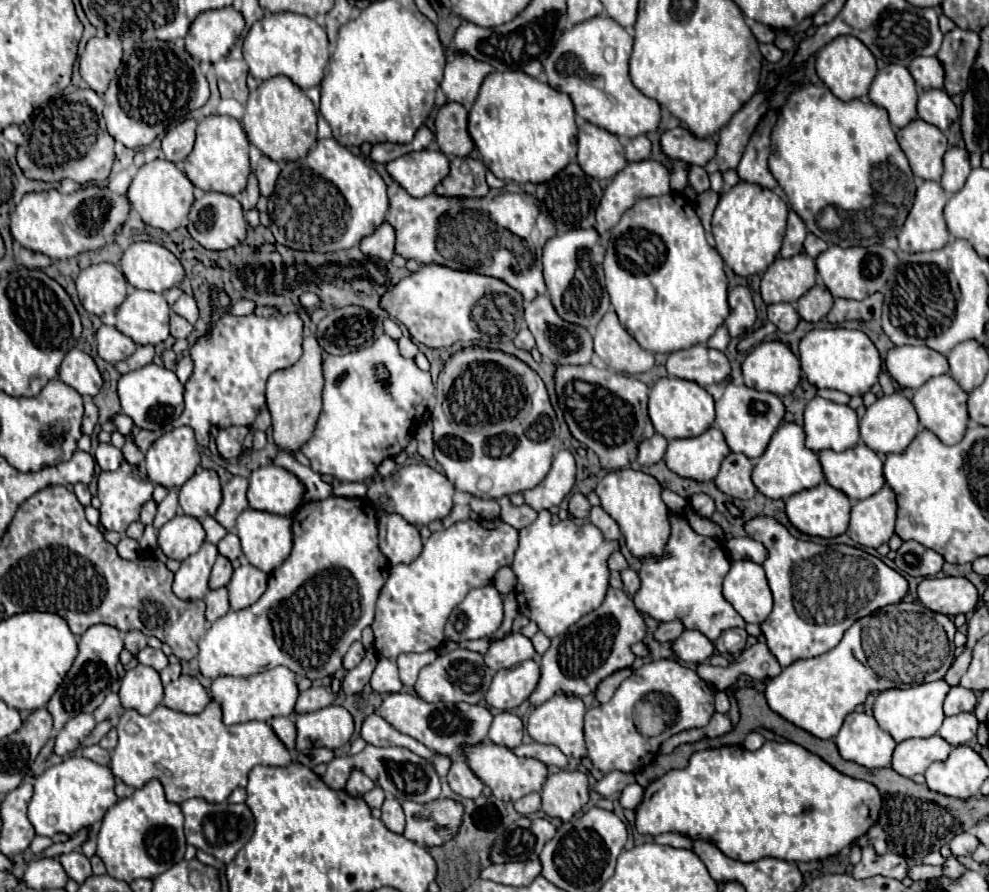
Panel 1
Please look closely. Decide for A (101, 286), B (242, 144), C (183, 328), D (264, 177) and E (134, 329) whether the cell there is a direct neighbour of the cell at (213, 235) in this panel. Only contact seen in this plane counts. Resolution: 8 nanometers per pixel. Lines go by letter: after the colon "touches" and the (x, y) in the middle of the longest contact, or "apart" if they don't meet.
A: apart
B: touches (218, 191)
C: apart
D: apart
E: apart

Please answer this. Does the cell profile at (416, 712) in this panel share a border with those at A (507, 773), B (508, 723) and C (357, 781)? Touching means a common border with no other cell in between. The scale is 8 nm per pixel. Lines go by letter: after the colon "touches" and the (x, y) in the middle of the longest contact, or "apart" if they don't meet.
A: touches (470, 743)
B: touches (489, 727)
C: apart

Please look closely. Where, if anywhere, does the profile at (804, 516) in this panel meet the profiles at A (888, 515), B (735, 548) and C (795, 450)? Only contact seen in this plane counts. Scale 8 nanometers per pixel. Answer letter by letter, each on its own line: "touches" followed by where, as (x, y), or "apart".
A: touches (850, 517)
B: apart
C: touches (806, 489)

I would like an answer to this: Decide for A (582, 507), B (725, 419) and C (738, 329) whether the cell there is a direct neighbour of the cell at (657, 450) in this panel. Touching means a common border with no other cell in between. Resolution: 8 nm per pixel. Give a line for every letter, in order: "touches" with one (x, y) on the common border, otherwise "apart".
A: apart
B: apart
C: apart

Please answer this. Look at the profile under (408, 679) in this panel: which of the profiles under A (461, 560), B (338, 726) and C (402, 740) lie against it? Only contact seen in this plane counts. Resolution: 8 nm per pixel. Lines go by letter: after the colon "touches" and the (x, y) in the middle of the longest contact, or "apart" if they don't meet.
A: touches (416, 652)
B: apart
C: apart

